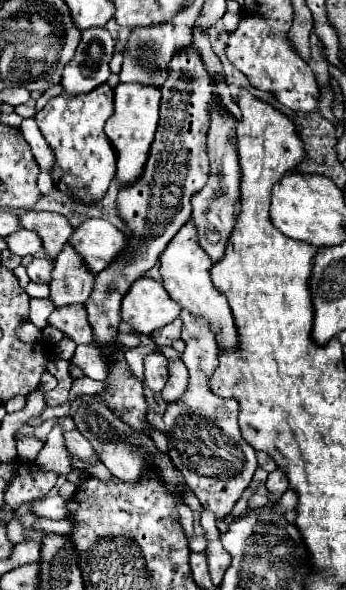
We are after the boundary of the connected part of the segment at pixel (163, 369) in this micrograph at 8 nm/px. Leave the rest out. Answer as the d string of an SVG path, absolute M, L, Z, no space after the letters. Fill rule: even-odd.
M150 353L144 359L144 381L152 391L162 391L168 381L168 359L162 353Z

